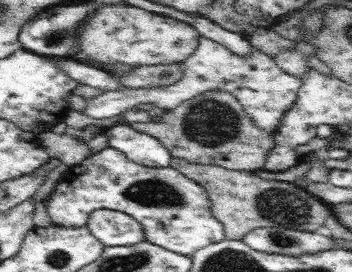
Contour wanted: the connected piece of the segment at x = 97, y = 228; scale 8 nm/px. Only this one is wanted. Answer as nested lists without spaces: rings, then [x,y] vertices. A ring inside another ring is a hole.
[[[97,209],[89,215],[88,229],[105,246],[129,246],[146,241],[146,230],[138,220],[113,209]]]

